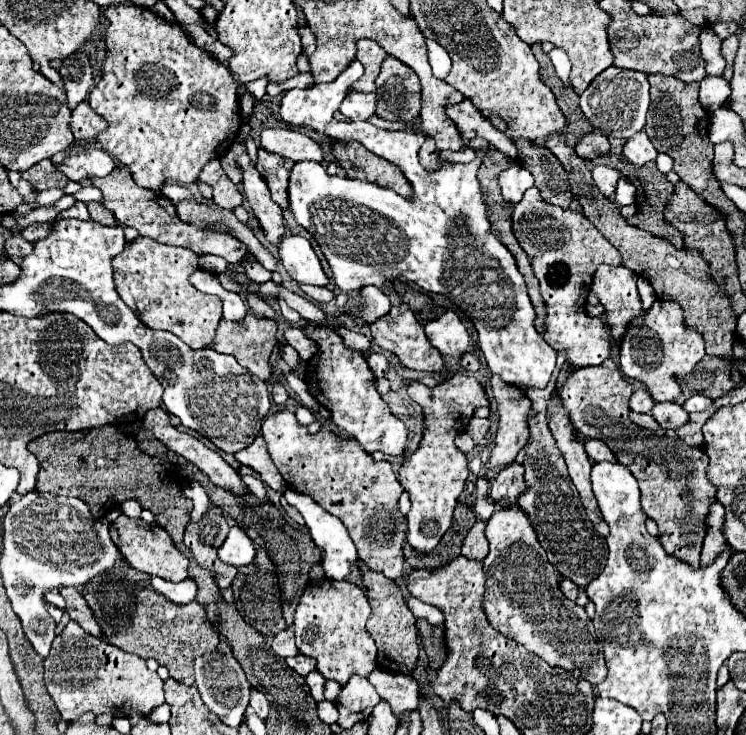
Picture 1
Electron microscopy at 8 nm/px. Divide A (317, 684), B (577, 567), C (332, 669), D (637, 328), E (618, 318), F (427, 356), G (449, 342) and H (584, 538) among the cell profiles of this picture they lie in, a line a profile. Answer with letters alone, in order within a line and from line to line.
A
B H
C
D
E
F
G

